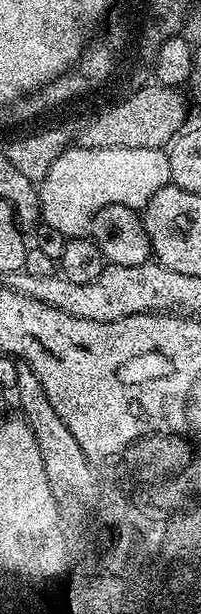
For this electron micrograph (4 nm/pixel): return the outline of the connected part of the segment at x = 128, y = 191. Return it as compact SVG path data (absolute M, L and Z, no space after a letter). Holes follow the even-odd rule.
M69 147L39 182L43 224L62 231L66 238L92 228L91 215L107 205L125 205L140 211L162 186L171 182L170 163L154 149L85 149ZM80 213L88 214L80 217Z

